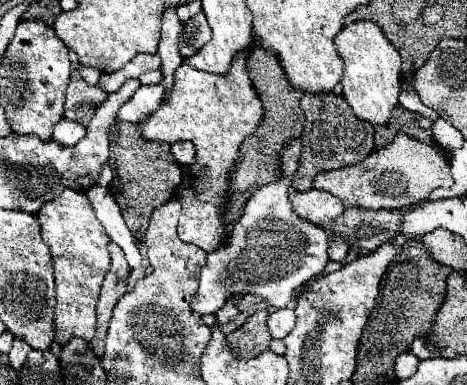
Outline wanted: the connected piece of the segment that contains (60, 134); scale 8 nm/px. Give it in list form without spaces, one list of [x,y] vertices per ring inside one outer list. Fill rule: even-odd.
[[[67,118],[59,120],[59,124],[57,124],[55,130],[53,130],[53,138],[55,138],[57,142],[61,142],[63,146],[73,146],[73,144],[77,144],[85,134],[87,134],[87,128],[85,128],[83,124],[73,122],[73,120],[67,120]]]

